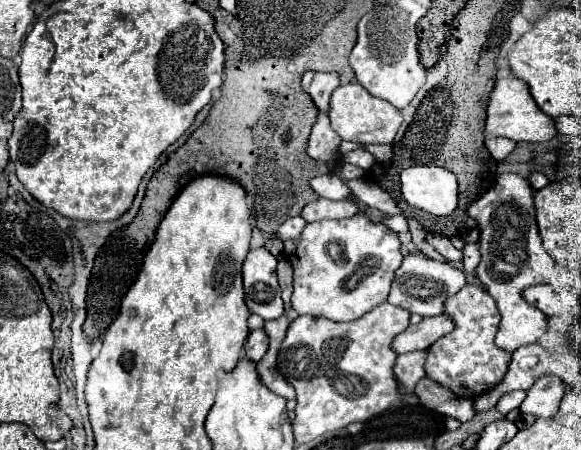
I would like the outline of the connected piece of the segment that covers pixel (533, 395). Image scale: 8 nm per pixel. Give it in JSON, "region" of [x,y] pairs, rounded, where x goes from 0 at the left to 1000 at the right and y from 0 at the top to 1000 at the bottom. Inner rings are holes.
{"region":[[[935,833],[917,851],[907,869],[904,891],[897,896],[897,918],[910,918],[917,927],[952,927],[962,909],[962,896],[972,878],[972,851],[955,833]]]}

